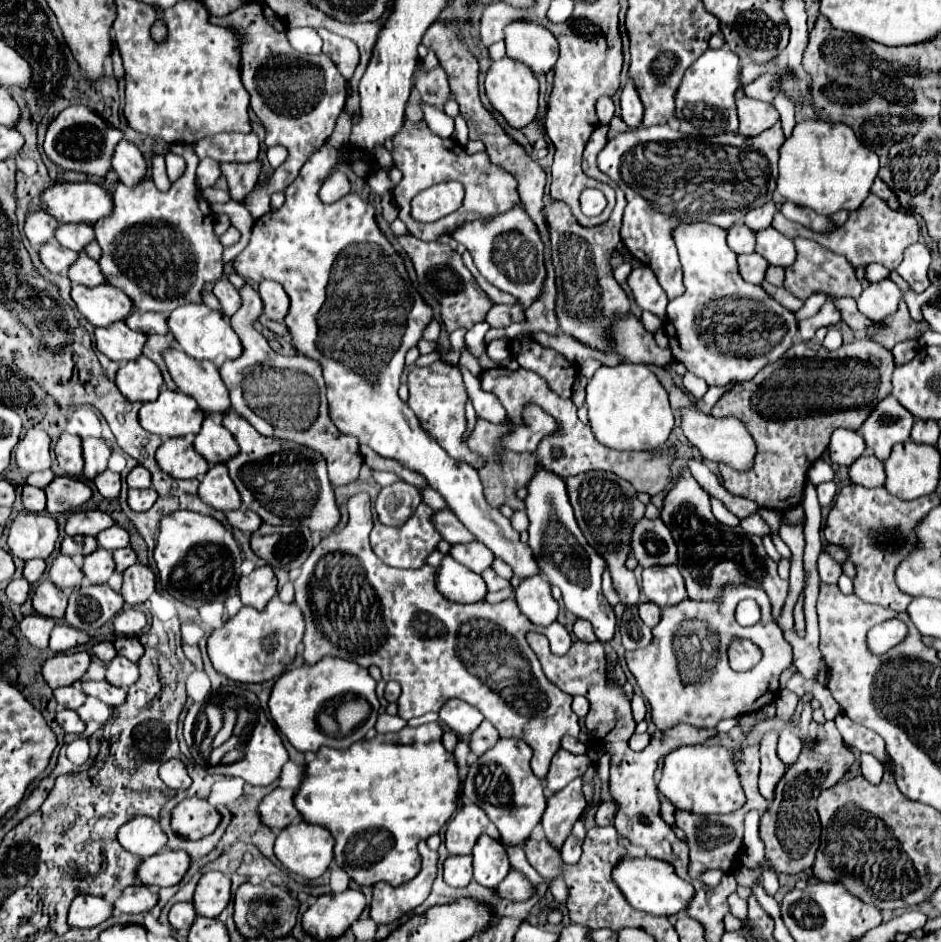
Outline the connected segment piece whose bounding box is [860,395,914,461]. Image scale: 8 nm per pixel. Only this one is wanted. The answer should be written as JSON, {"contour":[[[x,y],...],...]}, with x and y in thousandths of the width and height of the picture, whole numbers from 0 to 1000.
{"contour":[[[944,419],[929,432],[925,443],[918,447],[914,460],[922,477],[935,489],[942,489],[952,470],[967,466],[969,451],[971,443],[967,441],[967,436],[963,436],[948,419]]]}

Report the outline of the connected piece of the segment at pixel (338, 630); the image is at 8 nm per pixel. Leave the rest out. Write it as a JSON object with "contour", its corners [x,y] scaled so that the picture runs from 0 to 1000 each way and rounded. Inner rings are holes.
{"contour":[[[380,523],[370,532],[370,557],[366,562],[346,568],[329,587],[321,600],[319,613],[312,617],[315,642],[319,644],[325,661],[323,672],[323,700],[334,706],[342,697],[361,697],[376,702],[385,708],[402,706],[410,723],[423,723],[427,736],[423,740],[423,759],[427,763],[446,761],[455,755],[468,755],[476,742],[491,742],[504,748],[531,778],[531,782],[557,785],[565,795],[565,818],[572,827],[580,827],[584,806],[595,795],[599,780],[614,780],[616,770],[612,757],[606,753],[608,740],[587,727],[559,683],[561,670],[572,672],[604,672],[593,659],[582,666],[572,666],[563,661],[559,653],[553,651],[546,636],[536,636],[533,640],[521,642],[516,638],[504,642],[489,642],[472,636],[463,627],[463,604],[453,600],[448,604],[419,604],[408,600],[395,585],[391,568],[395,562],[393,528]],[[521,685],[536,685],[533,695],[521,691]]]}

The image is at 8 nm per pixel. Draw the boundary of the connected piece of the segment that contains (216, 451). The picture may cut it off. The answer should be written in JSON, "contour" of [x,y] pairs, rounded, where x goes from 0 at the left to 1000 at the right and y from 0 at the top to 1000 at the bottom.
{"contour":[[[219,443],[215,458],[206,464],[206,477],[223,492],[240,492],[247,483],[253,481],[253,470],[247,460],[230,445]]]}

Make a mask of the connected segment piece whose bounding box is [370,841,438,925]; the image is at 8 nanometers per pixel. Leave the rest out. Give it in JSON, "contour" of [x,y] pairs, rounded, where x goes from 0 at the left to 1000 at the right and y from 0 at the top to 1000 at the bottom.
{"contour":[[[453,893],[444,895],[444,906],[448,910],[448,925],[434,937],[425,942],[414,942],[412,937],[402,937],[395,944],[393,976],[400,982],[414,982],[423,978],[434,967],[442,965],[457,950],[459,935],[463,931],[465,903],[455,901]]]}

